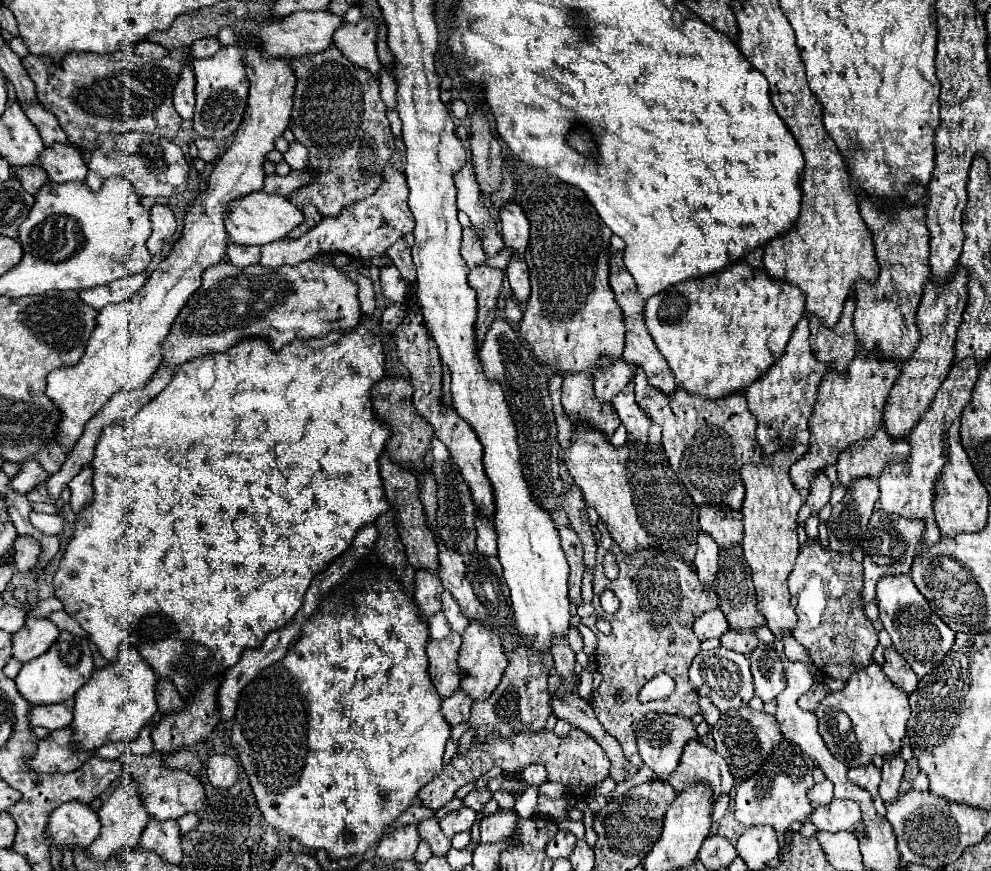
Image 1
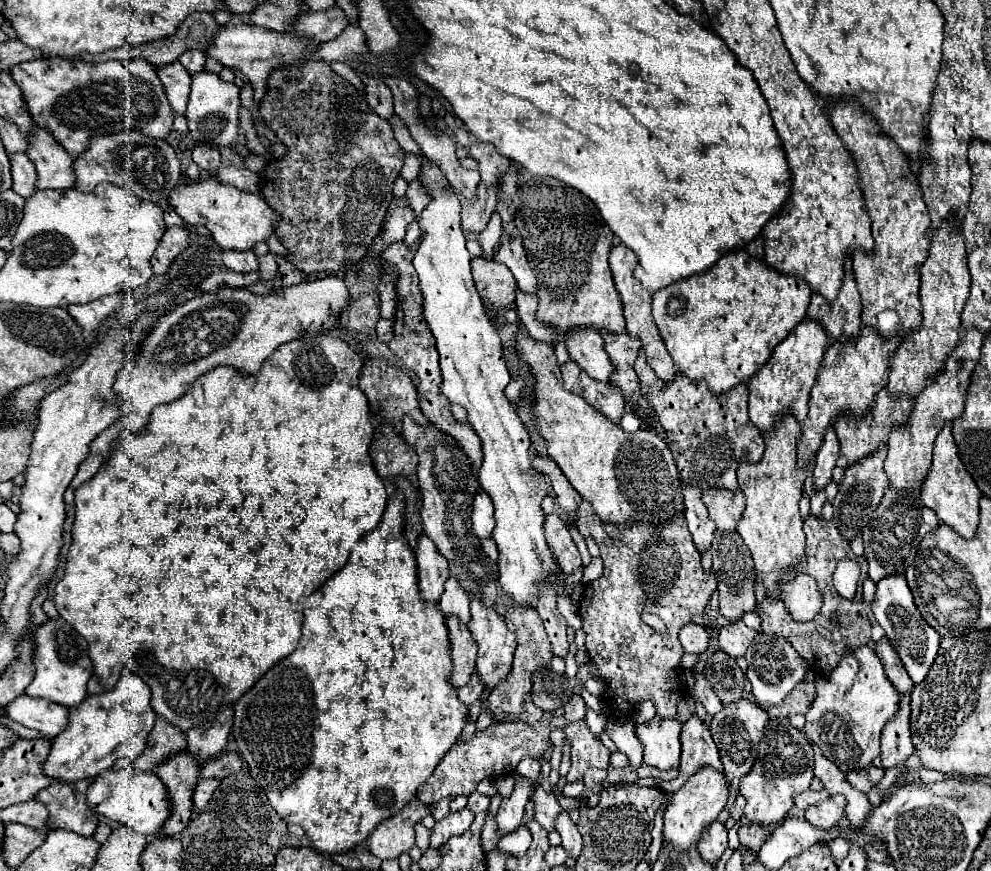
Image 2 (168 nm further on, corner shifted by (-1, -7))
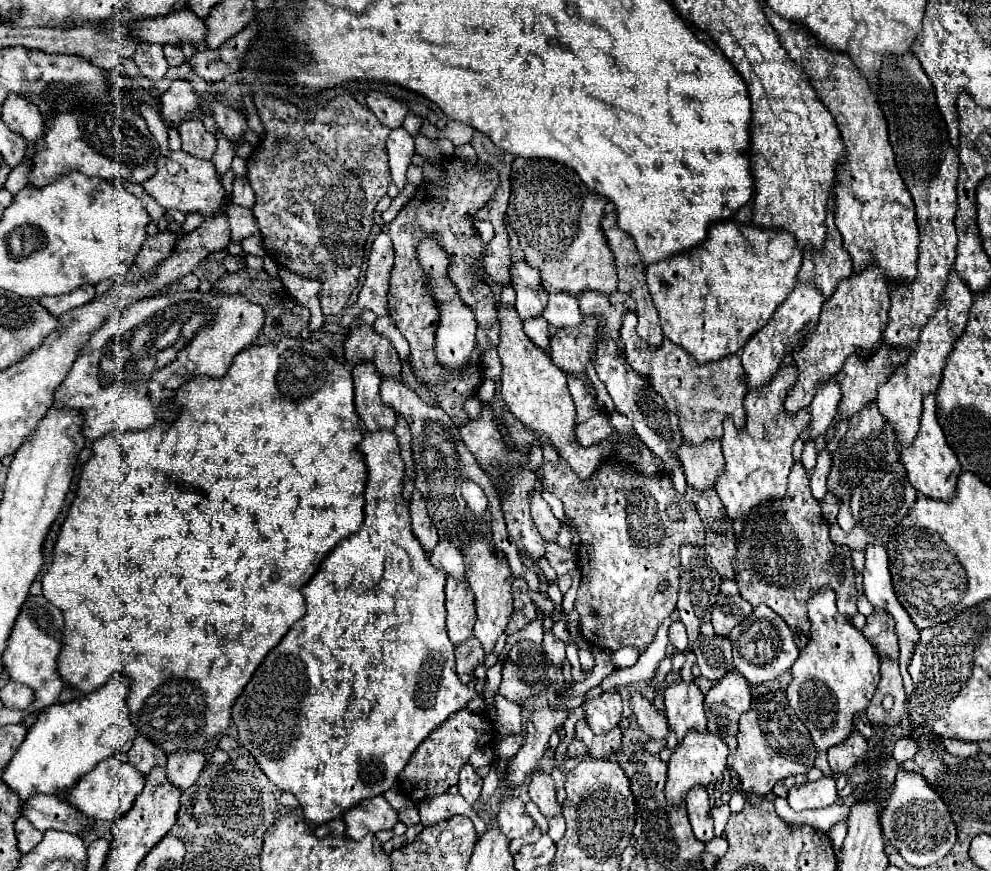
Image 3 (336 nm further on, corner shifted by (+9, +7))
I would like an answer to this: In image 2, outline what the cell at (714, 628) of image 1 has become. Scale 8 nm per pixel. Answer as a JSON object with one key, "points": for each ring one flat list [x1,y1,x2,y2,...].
{"points":[[688,624,680,630,680,644,684,648,684,652,688,654,700,654,702,650,706,650,706,642,708,642,710,634,706,634,706,628,700,624]]}

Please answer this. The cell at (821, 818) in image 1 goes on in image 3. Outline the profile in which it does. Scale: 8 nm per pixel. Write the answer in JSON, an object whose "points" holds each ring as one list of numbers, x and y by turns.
{"points":[[822,776,816,782,806,782,802,786,794,786,788,794,788,804,792,810,808,810,808,808,826,808,836,800,836,780,830,776]]}

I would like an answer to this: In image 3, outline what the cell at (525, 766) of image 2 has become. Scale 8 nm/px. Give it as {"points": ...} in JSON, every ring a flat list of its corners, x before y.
{"points":[[508,736,506,740,502,740,500,742,500,746,498,746,498,758,512,758,518,750,520,750,520,744,524,742,524,738,522,736]]}

